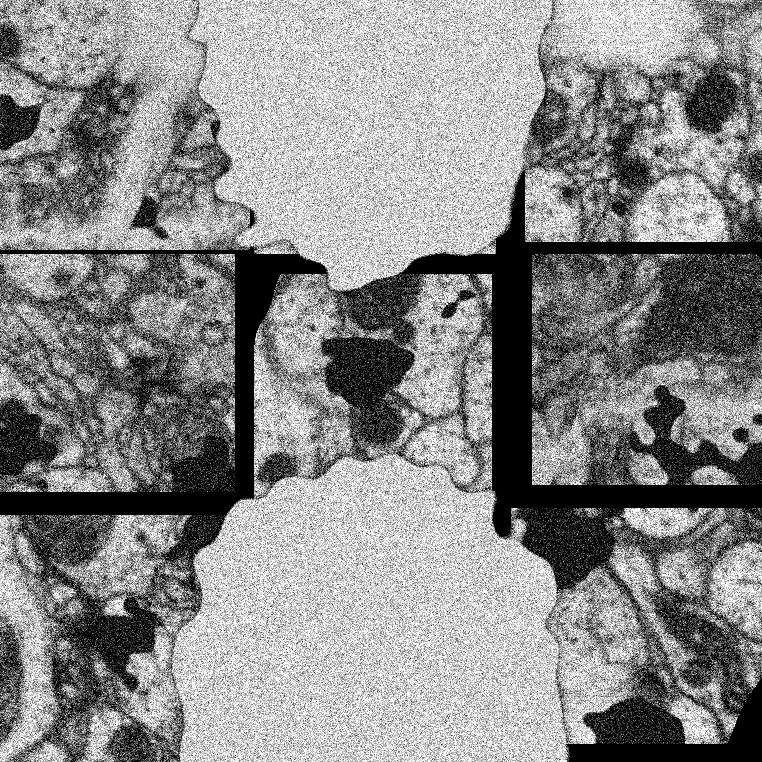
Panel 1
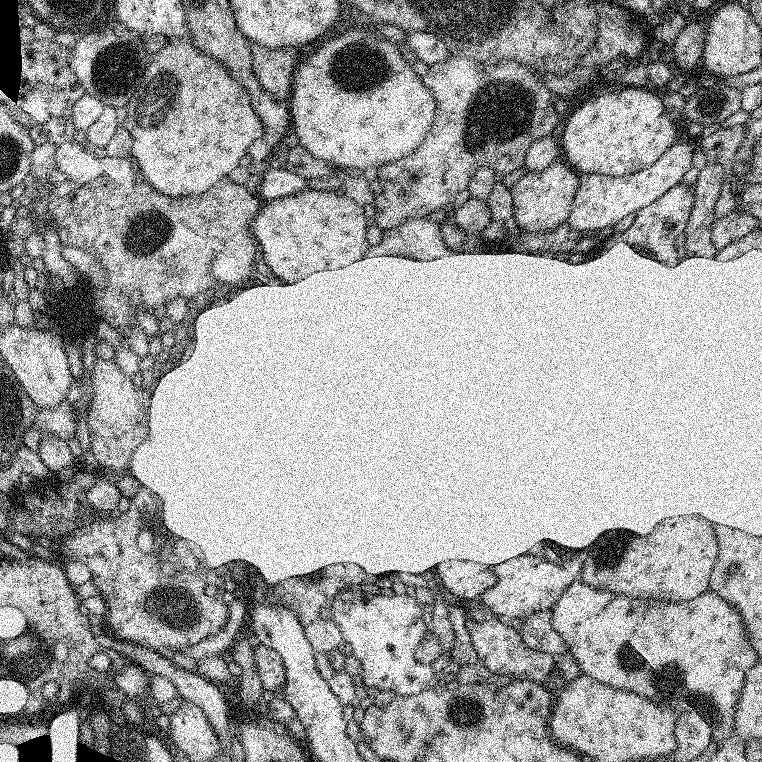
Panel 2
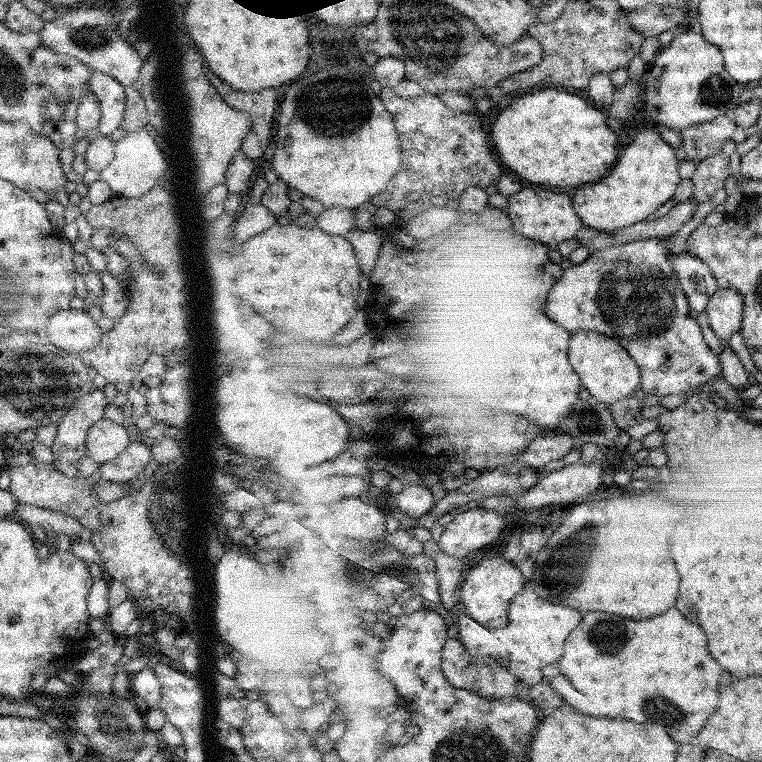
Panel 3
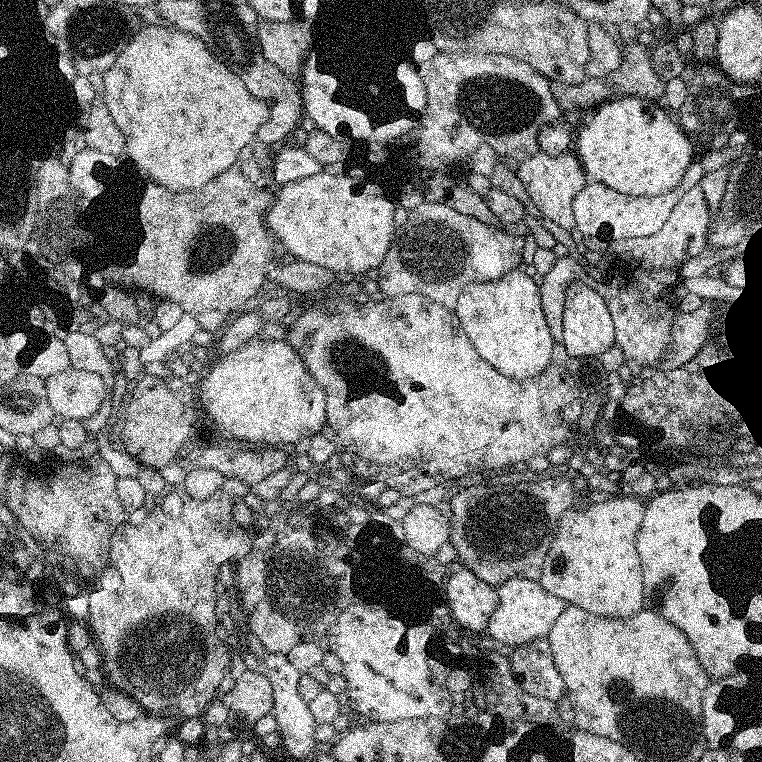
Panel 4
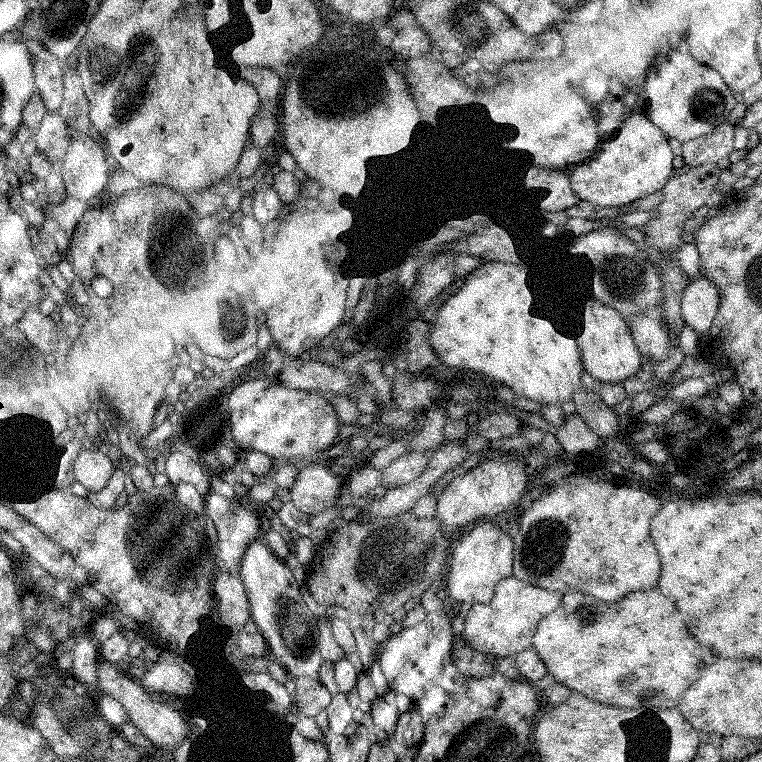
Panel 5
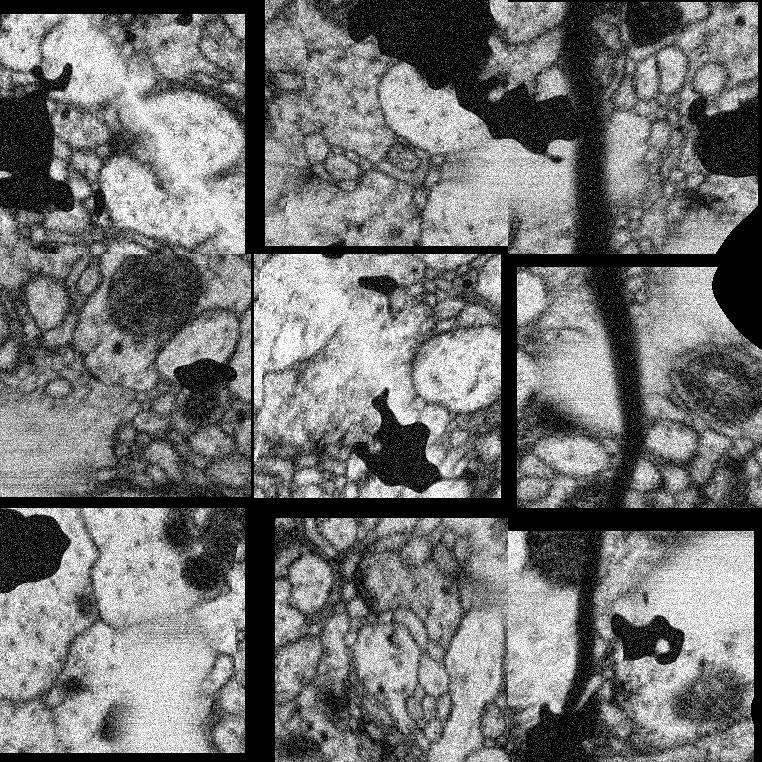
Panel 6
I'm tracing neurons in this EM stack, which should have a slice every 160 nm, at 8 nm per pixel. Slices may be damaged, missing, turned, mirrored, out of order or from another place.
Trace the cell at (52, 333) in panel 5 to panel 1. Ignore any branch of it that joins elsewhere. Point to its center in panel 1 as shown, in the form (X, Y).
(10, 405)

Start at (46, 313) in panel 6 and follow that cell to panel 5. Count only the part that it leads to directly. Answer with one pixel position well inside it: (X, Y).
(698, 301)

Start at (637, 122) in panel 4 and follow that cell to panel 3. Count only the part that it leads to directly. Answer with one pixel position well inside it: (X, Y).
(553, 140)

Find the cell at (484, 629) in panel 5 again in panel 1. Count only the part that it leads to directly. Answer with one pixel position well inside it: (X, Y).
(441, 451)

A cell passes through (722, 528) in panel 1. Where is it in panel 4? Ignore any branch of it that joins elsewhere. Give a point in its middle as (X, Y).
(282, 43)

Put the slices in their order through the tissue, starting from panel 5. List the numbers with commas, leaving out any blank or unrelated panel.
5, 3, 6, 2, 4, 1

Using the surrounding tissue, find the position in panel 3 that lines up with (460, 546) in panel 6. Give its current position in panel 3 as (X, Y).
(276, 534)

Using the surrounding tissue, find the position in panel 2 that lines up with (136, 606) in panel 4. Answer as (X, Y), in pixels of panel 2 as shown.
(140, 572)

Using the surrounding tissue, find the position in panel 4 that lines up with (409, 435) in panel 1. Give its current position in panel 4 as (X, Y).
(533, 642)

